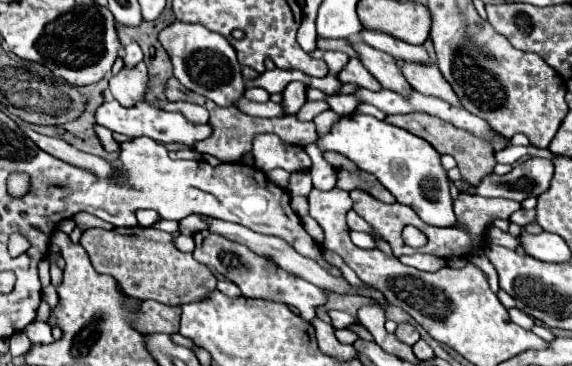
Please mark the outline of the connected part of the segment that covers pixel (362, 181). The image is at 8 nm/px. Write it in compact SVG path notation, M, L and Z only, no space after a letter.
M339 169L337 187L345 189L345 191L363 189L369 195L373 195L375 199L383 201L383 203L393 203L395 201L393 195L389 191L385 191L385 187L381 187L381 183L377 183L377 179L373 179L373 175L367 175L363 171L345 171L345 169Z

